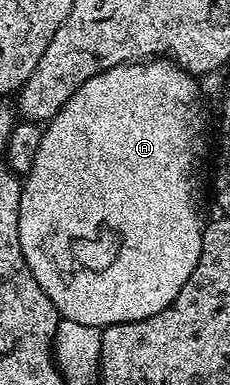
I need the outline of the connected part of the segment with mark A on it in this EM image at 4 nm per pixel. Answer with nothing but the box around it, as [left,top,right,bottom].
[20,59,206,330]

